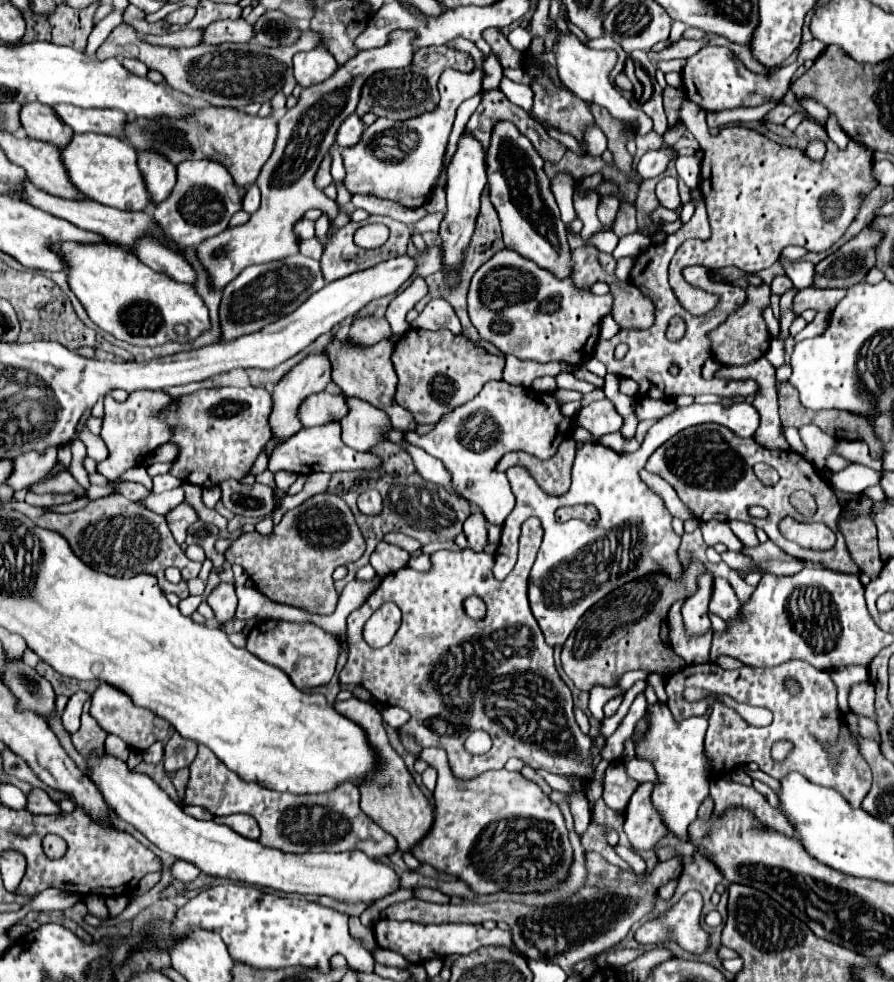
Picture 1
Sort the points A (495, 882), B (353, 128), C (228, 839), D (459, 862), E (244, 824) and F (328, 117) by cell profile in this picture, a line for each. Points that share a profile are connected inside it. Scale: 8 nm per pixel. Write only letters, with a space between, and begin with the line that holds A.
A D
B
C
E
F

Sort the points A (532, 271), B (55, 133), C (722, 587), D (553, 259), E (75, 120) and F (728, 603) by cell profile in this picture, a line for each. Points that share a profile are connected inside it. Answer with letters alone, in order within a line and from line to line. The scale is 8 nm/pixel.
A
B
C F
D
E

